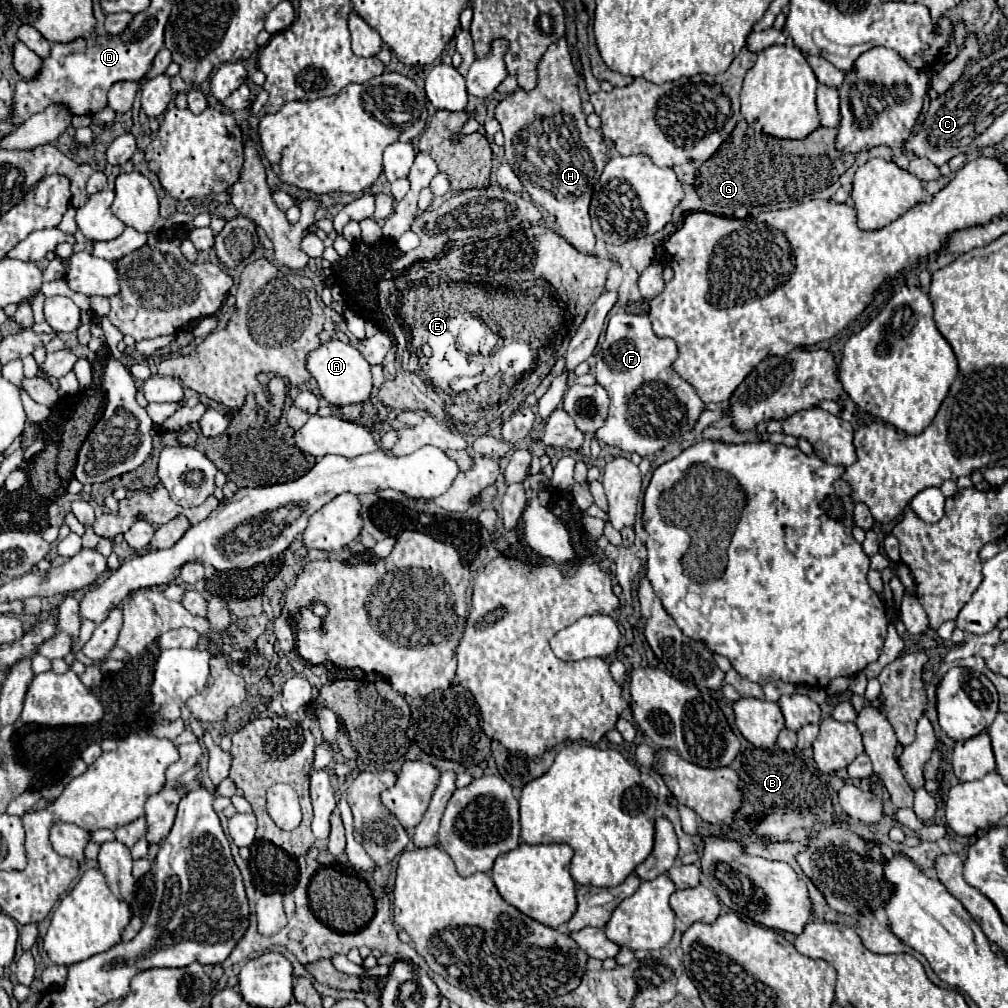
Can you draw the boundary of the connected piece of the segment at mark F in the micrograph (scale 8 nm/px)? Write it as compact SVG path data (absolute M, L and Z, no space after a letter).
M616 312L610 316L594 368L596 382L602 384L610 396L610 414L606 424L596 432L598 440L608 446L618 446L624 452L638 452L650 458L656 450L682 440L682 436L694 428L704 402L694 388L672 370L676 356L676 344L670 338L658 338L646 314Z

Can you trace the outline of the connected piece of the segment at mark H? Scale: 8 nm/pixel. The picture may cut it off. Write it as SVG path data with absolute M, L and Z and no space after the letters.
M560 38L552 46L548 46L548 50L544 52L536 68L538 68L538 84L534 90L530 92L516 90L514 94L506 96L496 106L496 118L506 138L506 144L504 144L506 160L510 168L514 170L514 174L520 178L524 190L532 196L532 200L556 218L558 234L582 254L596 254L596 246L594 246L596 240L590 228L588 206L590 206L594 184L598 182L602 168L608 162L606 144L604 144L604 138L586 124L586 114L580 108L582 100L578 94L578 74L572 66L566 38Z

